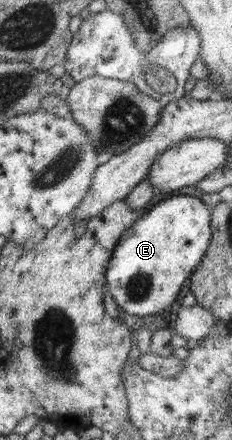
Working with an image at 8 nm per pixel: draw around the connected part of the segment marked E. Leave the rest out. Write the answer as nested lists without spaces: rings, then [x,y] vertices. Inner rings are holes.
[[[181,194],[167,199],[157,199],[142,211],[139,219],[123,232],[113,250],[105,272],[106,286],[116,304],[136,318],[155,315],[168,309],[179,297],[183,283],[191,277],[195,267],[206,254],[212,238],[211,209],[194,195]]]

